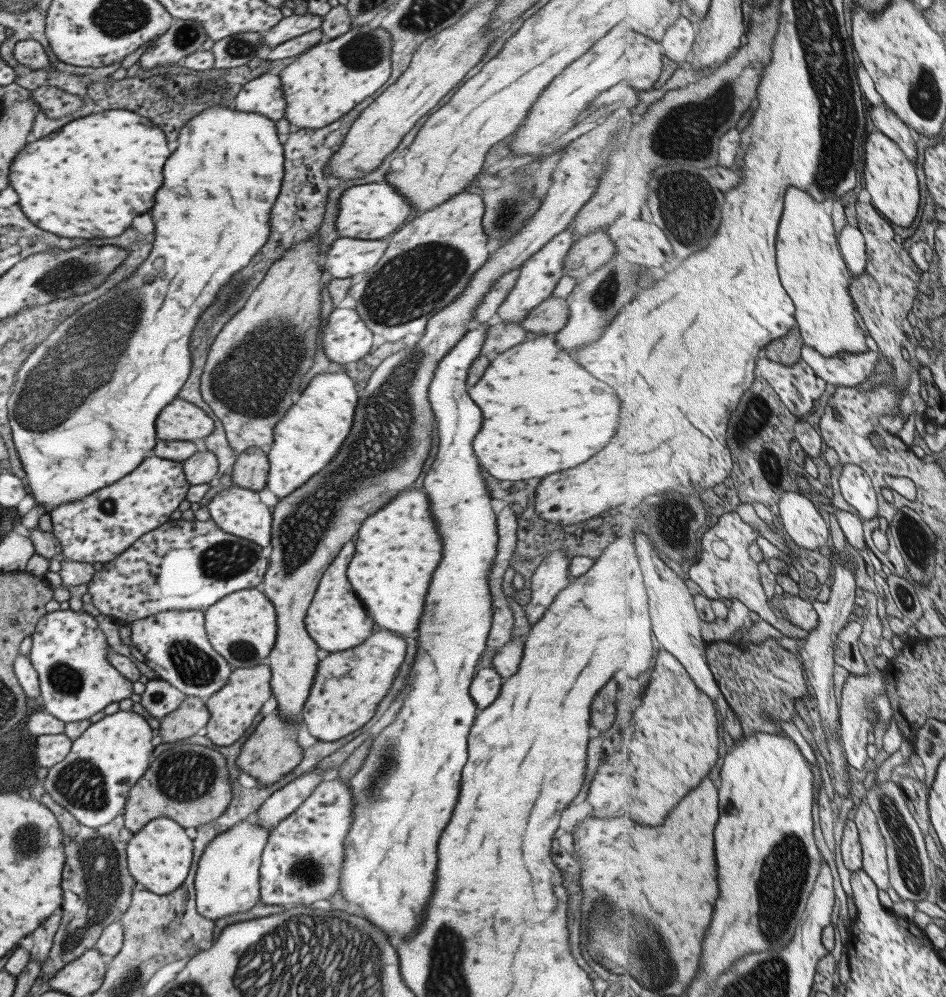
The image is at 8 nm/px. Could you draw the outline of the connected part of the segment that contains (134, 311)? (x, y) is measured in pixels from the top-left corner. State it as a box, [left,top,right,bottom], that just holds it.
[6,106,283,513]

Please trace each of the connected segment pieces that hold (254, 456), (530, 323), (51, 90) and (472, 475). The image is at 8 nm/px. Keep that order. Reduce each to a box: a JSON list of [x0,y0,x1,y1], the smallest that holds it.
[[232,446,267,492],[519,297,568,336],[31,85,82,117],[339,326,497,940]]

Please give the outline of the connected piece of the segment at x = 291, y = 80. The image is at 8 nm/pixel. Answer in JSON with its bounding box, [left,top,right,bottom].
[277,25,391,130]

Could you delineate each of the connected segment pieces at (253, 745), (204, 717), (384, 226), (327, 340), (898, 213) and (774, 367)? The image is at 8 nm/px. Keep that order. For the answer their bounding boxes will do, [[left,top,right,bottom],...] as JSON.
[[236,709,303,786],[159,696,208,744],[334,181,410,240],[321,308,373,365],[863,130,921,226],[756,358,827,417]]

